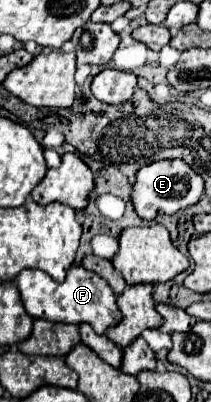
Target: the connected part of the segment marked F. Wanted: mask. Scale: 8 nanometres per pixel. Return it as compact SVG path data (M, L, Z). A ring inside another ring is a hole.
M72 265L66 273L64 283L56 283L54 279L46 277L46 273L38 273L38 269L22 269L16 277L16 287L22 297L22 305L26 307L26 313L30 317L40 317L48 321L62 321L62 323L90 323L96 333L106 333L108 327L116 325L122 315L116 307L116 295L98 277L98 273L90 273L82 265Z

